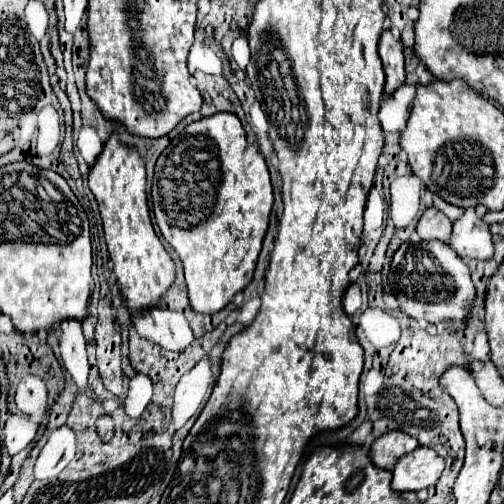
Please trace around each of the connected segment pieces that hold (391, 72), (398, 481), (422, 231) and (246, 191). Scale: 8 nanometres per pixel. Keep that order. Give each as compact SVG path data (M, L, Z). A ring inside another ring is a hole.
M384 30L384 34L380 36L378 54L382 58L386 74L384 96L390 96L390 92L396 92L396 88L404 84L404 54L400 38L394 36L390 30Z
M418 446L410 454L402 456L392 468L392 488L396 492L418 492L422 488L430 488L438 482L442 470L444 458L432 448Z
M426 208L418 220L416 232L426 242L428 240L446 242L450 238L450 232L452 232L452 222L442 212L438 212L436 208Z
M214 114L188 124L160 154L152 184L154 218L164 240L182 260L188 300L194 312L216 314L234 298L236 292L250 284L262 248L262 238L268 228L272 202L268 166L258 148L246 142L246 132L240 118L234 114Z

